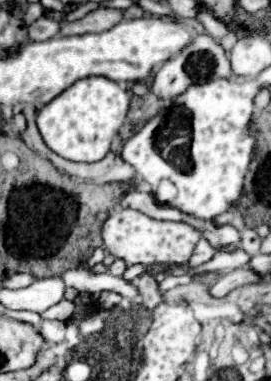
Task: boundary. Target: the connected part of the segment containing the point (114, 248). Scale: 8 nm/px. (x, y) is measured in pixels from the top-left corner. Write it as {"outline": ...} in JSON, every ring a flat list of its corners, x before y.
{"outline":[[113,209,103,223,105,249,127,265,159,263,159,265,185,265,193,253,201,233,183,221,155,221,135,209]]}

